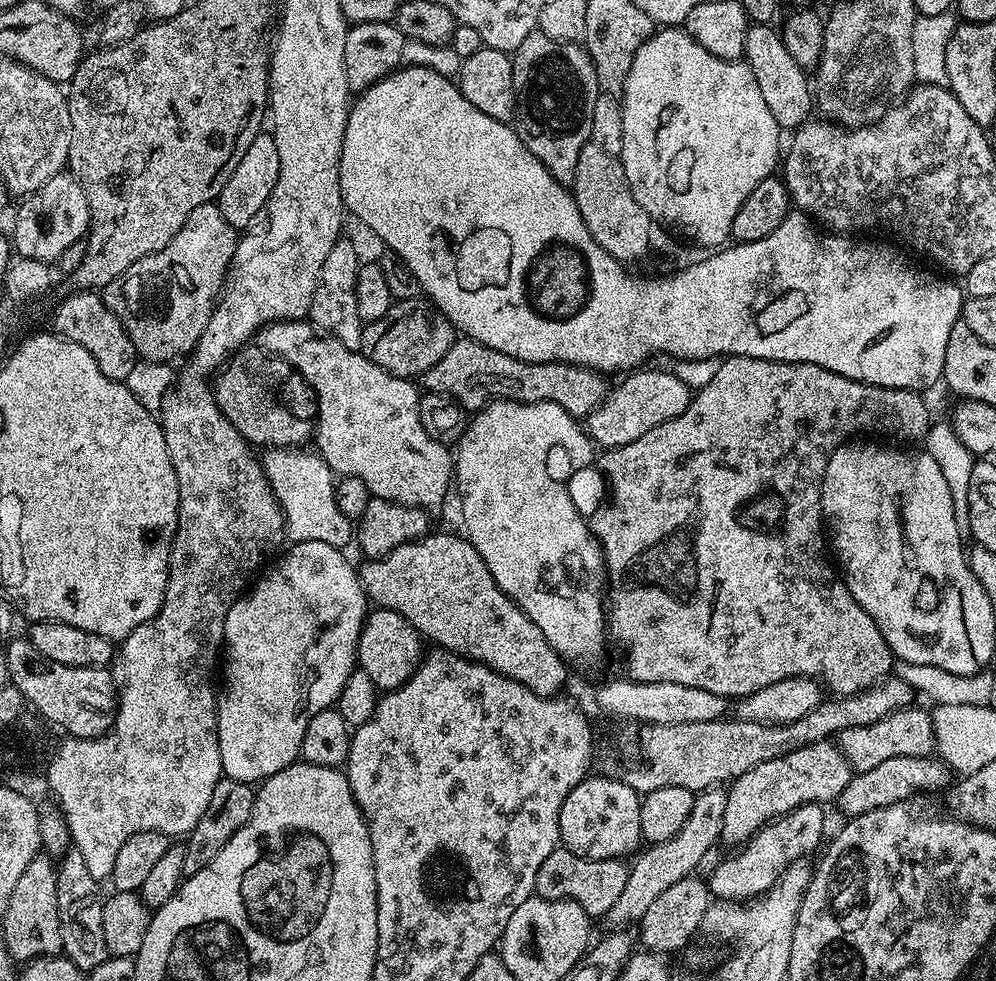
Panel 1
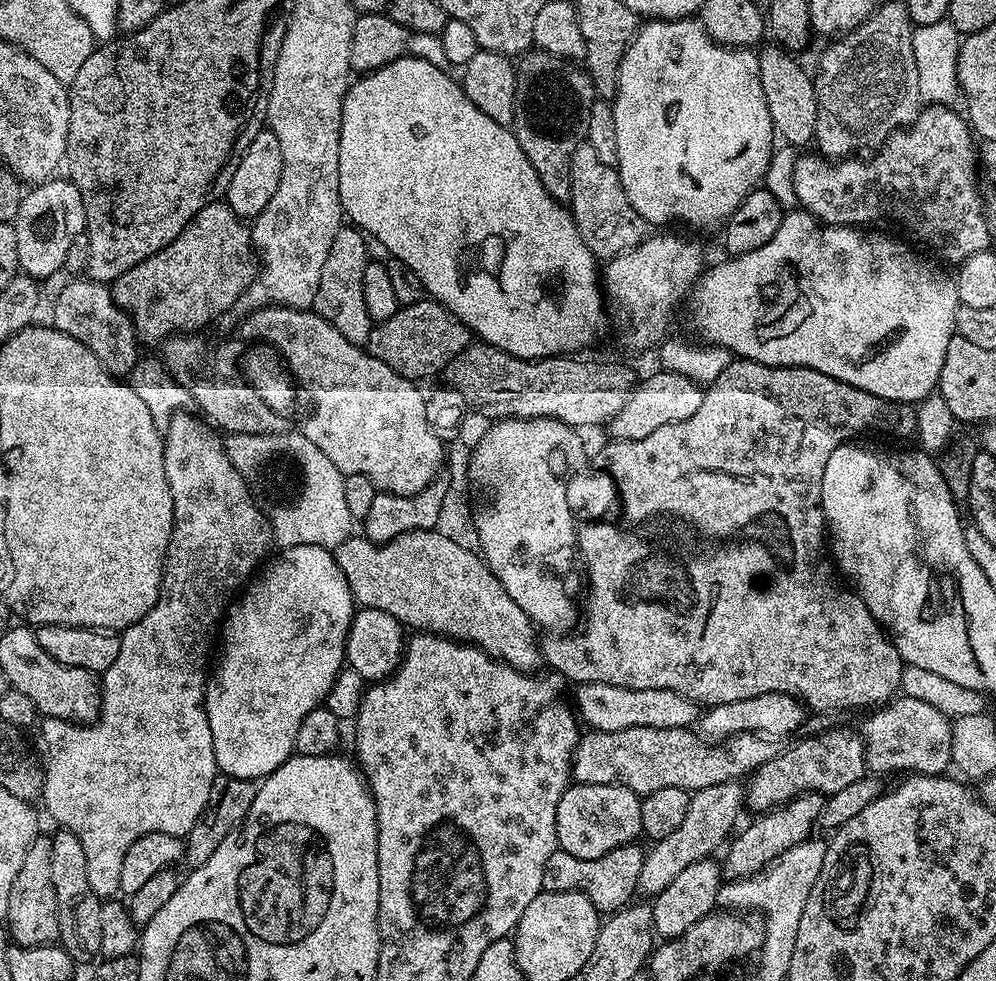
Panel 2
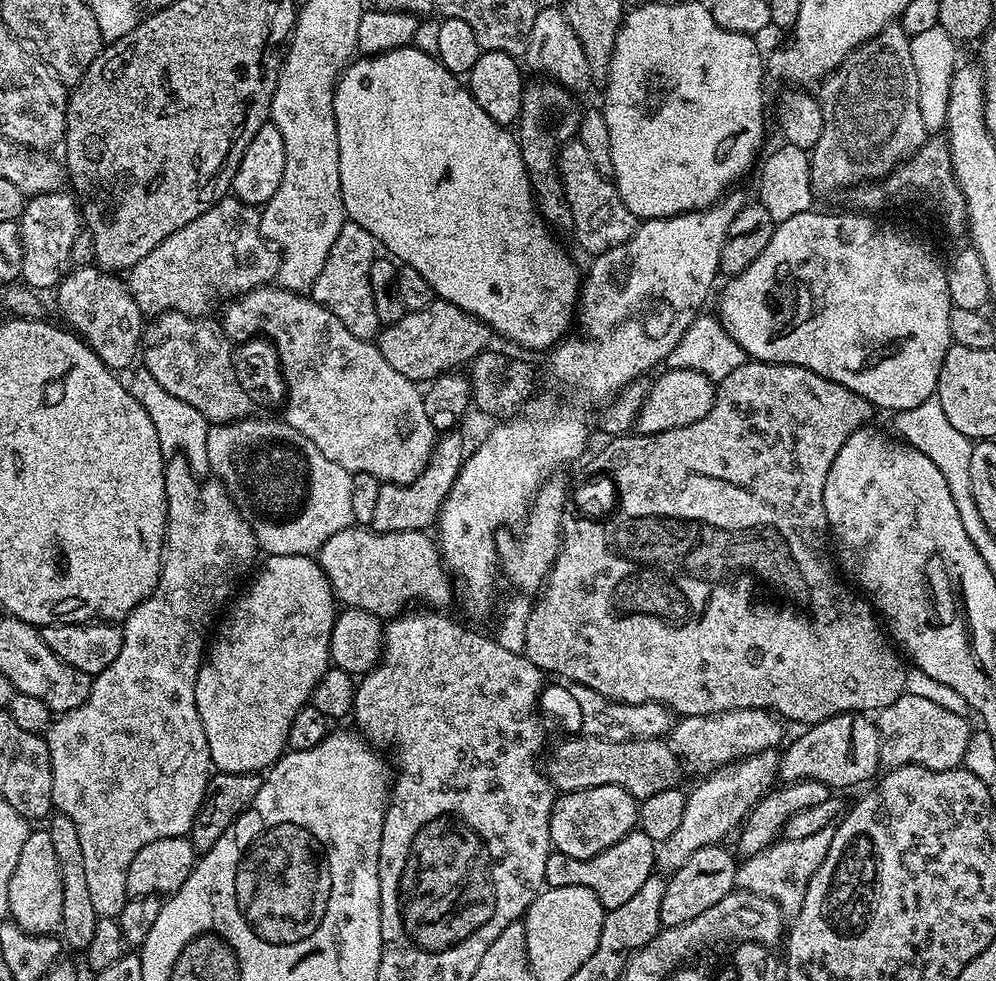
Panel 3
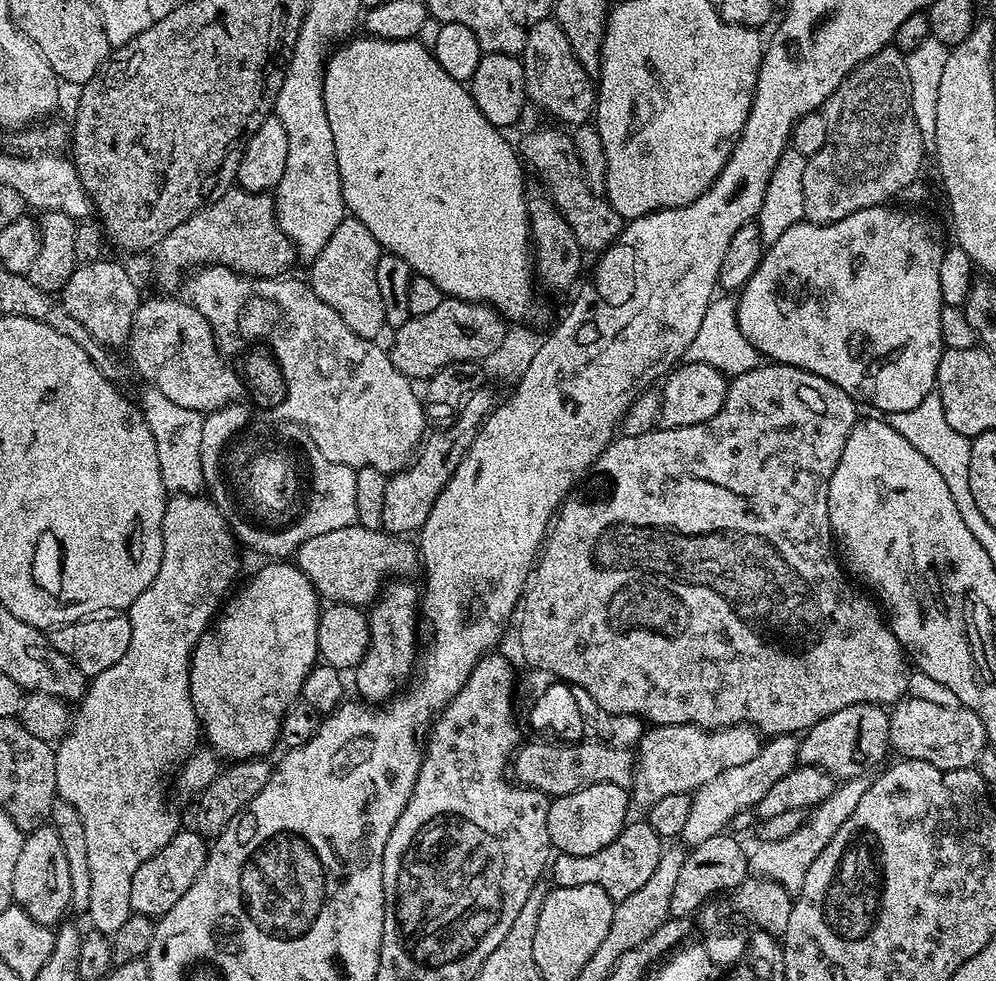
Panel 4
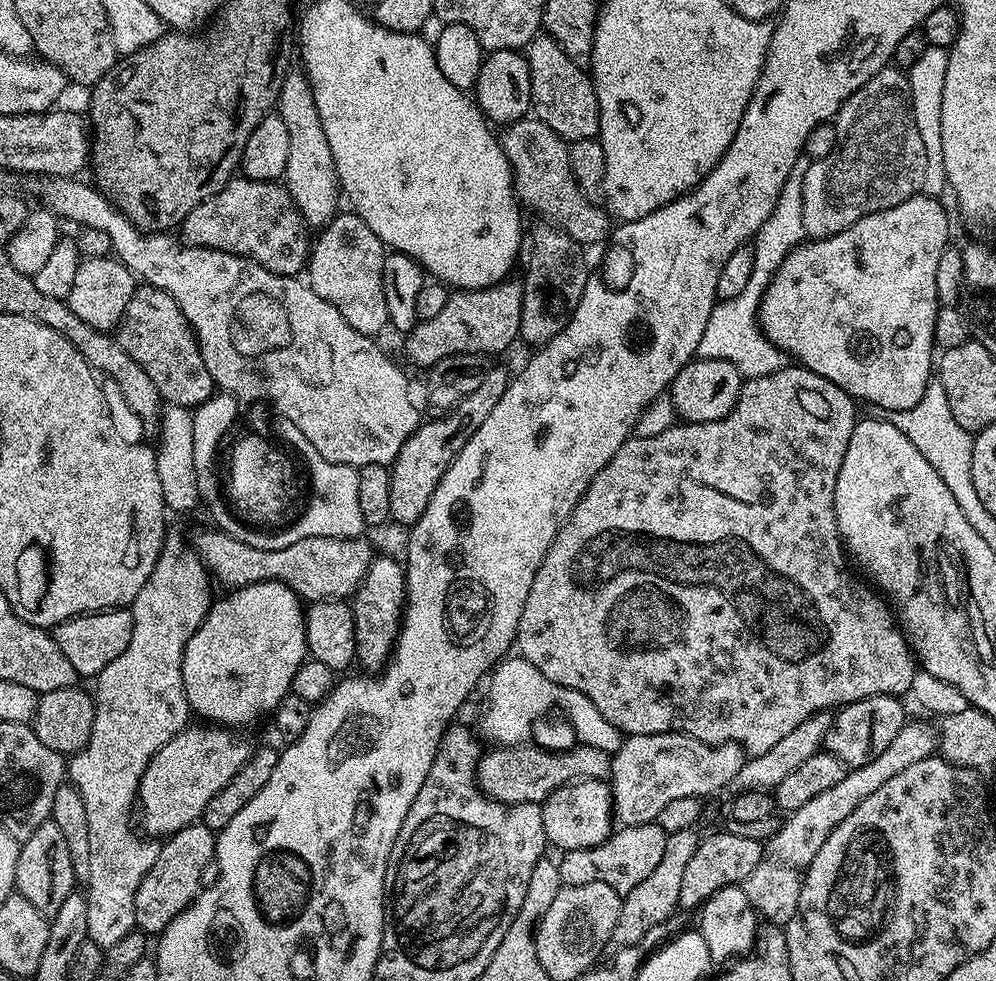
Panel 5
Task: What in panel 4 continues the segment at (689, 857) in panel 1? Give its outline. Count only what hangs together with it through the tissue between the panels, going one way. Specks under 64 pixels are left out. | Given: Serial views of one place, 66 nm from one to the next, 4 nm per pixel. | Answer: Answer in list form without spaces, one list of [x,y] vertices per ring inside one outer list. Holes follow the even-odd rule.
[[[795,735],[774,736],[761,743],[760,753],[750,758],[750,762],[742,762],[742,766],[730,766],[730,770],[722,770],[718,778],[710,778],[710,782],[691,793],[690,815],[679,839],[689,849],[694,849],[709,838],[721,835],[736,814],[755,809],[756,804],[762,802],[765,794],[774,787],[774,782],[786,778],[786,774],[797,767],[799,754],[800,741]]]

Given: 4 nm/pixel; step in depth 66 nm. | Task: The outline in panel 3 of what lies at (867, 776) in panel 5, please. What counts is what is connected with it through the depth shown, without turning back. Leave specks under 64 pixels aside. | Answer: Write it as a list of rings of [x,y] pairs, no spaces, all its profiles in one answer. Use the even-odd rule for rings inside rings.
[[[835,827],[818,830],[806,838],[794,838],[776,841],[766,850],[747,857],[736,869],[736,888],[762,894],[774,902],[784,912],[785,917],[794,918],[802,910],[802,902],[806,898],[806,890],[810,886],[810,878],[822,866],[826,853],[830,850],[830,842],[834,842]]]

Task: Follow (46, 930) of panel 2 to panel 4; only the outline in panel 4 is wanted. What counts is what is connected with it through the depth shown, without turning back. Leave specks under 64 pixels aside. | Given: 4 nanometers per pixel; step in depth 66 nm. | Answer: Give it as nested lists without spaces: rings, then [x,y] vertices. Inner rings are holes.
[[[50,827],[35,828],[25,835],[22,851],[18,854],[18,863],[14,866],[15,904],[34,922],[56,926],[65,919],[64,911],[69,911],[72,902],[70,890],[70,862],[66,862],[66,854],[62,851],[62,842],[56,831]]]

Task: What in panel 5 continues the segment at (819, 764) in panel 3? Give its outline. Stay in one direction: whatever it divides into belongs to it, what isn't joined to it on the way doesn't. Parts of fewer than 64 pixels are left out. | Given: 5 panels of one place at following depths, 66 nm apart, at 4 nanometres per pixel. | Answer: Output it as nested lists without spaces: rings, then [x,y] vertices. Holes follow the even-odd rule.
[[[871,696],[843,705],[833,715],[830,730],[826,730],[823,751],[837,756],[845,769],[866,766],[866,762],[878,758],[878,754],[882,754],[882,750],[886,750],[886,746],[898,738],[906,722],[903,703],[905,701],[899,696]]]

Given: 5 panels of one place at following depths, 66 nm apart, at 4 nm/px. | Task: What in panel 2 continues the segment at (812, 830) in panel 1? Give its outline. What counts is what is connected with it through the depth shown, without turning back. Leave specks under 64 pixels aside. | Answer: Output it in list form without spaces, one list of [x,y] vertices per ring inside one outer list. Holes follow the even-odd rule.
[[[804,792],[786,803],[780,804],[777,808],[771,808],[768,812],[759,813],[744,829],[732,836],[731,853],[722,863],[722,872],[729,881],[743,880],[745,876],[753,876],[755,872],[761,872],[775,856],[780,856],[786,850],[798,846],[802,841],[809,839],[813,835],[812,824],[817,825],[820,820],[820,814],[823,810],[825,797],[818,792]]]

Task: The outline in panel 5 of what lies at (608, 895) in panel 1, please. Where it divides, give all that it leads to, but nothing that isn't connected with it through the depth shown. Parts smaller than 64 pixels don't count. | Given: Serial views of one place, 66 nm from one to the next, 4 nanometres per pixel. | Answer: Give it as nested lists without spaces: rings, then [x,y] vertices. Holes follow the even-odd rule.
[[[655,822],[620,826],[598,846],[570,850],[559,857],[560,883],[564,886],[586,886],[590,882],[606,882],[615,892],[626,894],[642,883],[662,858],[668,833]]]

